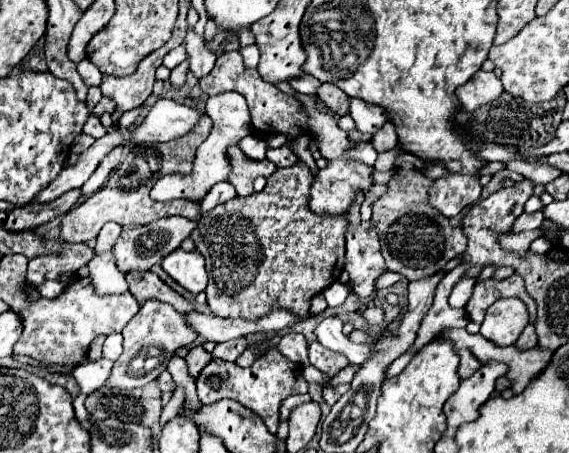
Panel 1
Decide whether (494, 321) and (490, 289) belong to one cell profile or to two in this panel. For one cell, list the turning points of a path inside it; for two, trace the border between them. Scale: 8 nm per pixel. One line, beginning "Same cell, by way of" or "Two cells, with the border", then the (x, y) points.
Two cells, with the border (481, 325), (489, 306), (494, 304), (499, 298), (508, 297), (519, 298), (519, 300), (522, 300), (527, 305), (528, 313), (530, 314), (529, 323)

